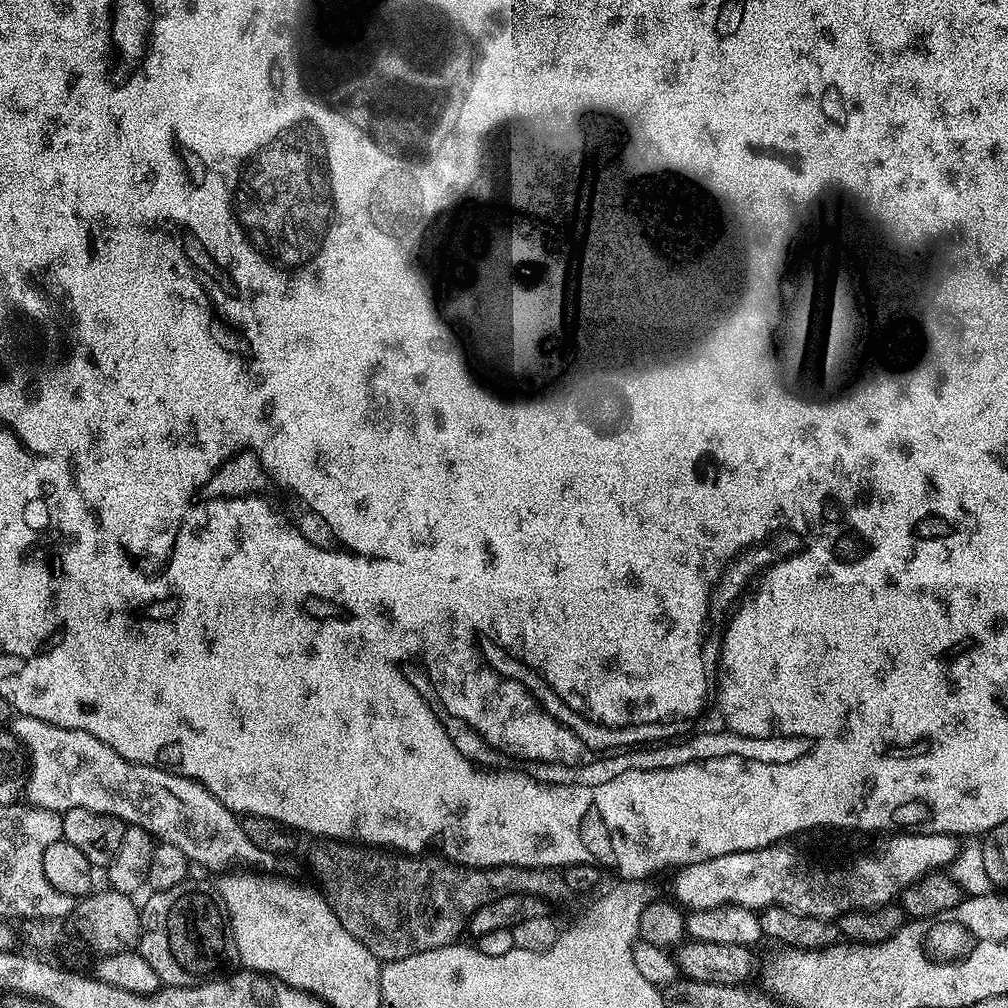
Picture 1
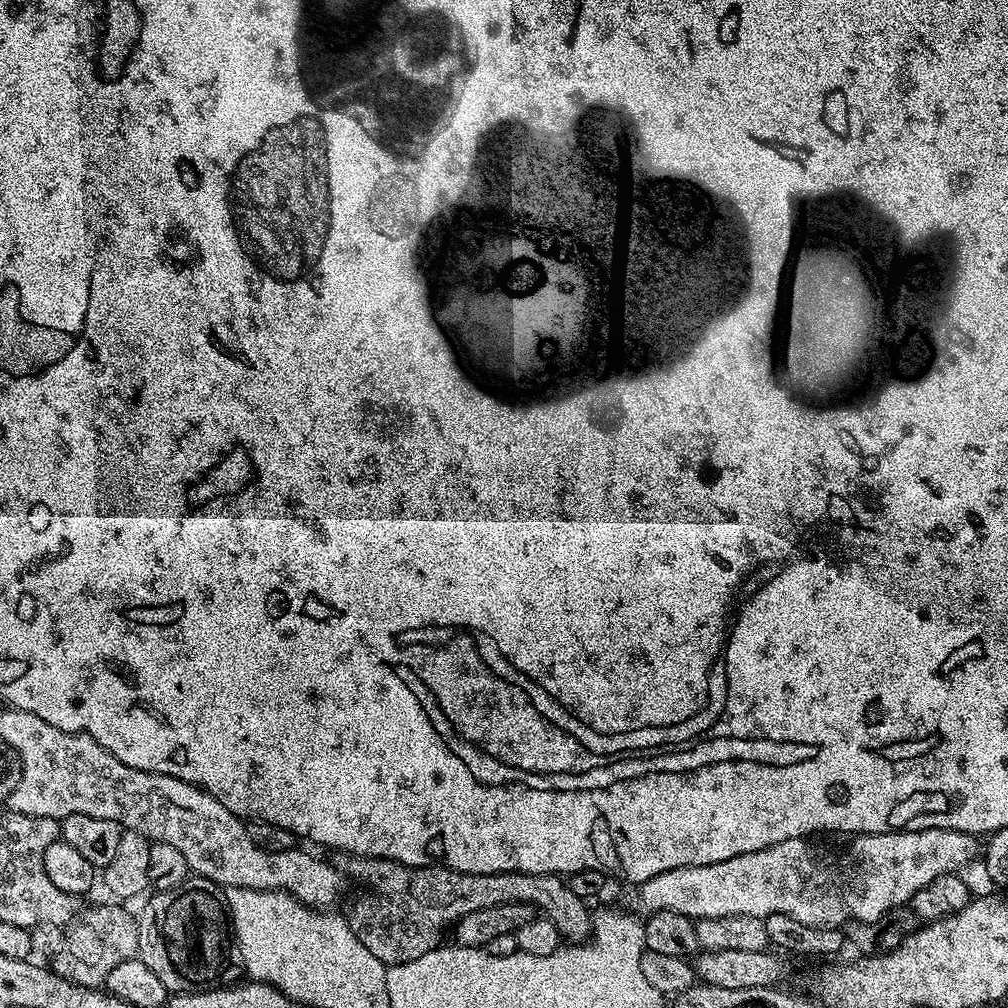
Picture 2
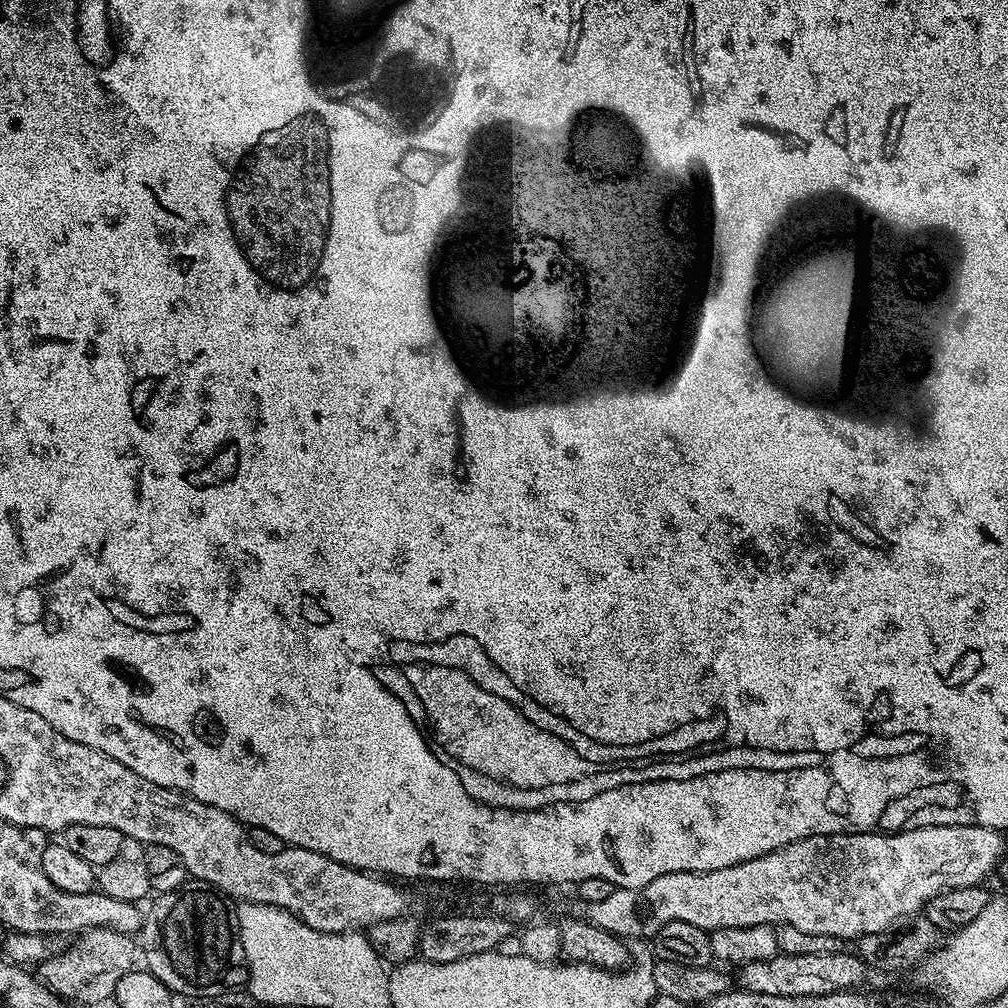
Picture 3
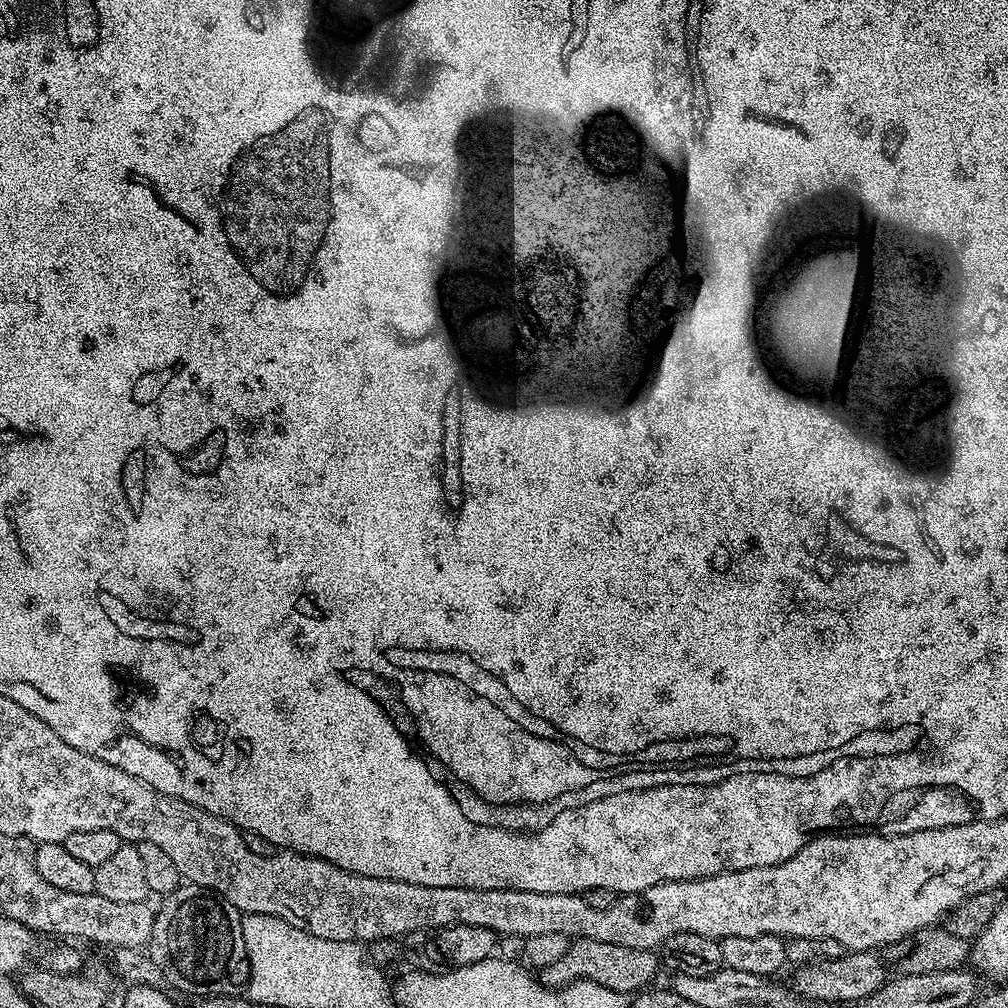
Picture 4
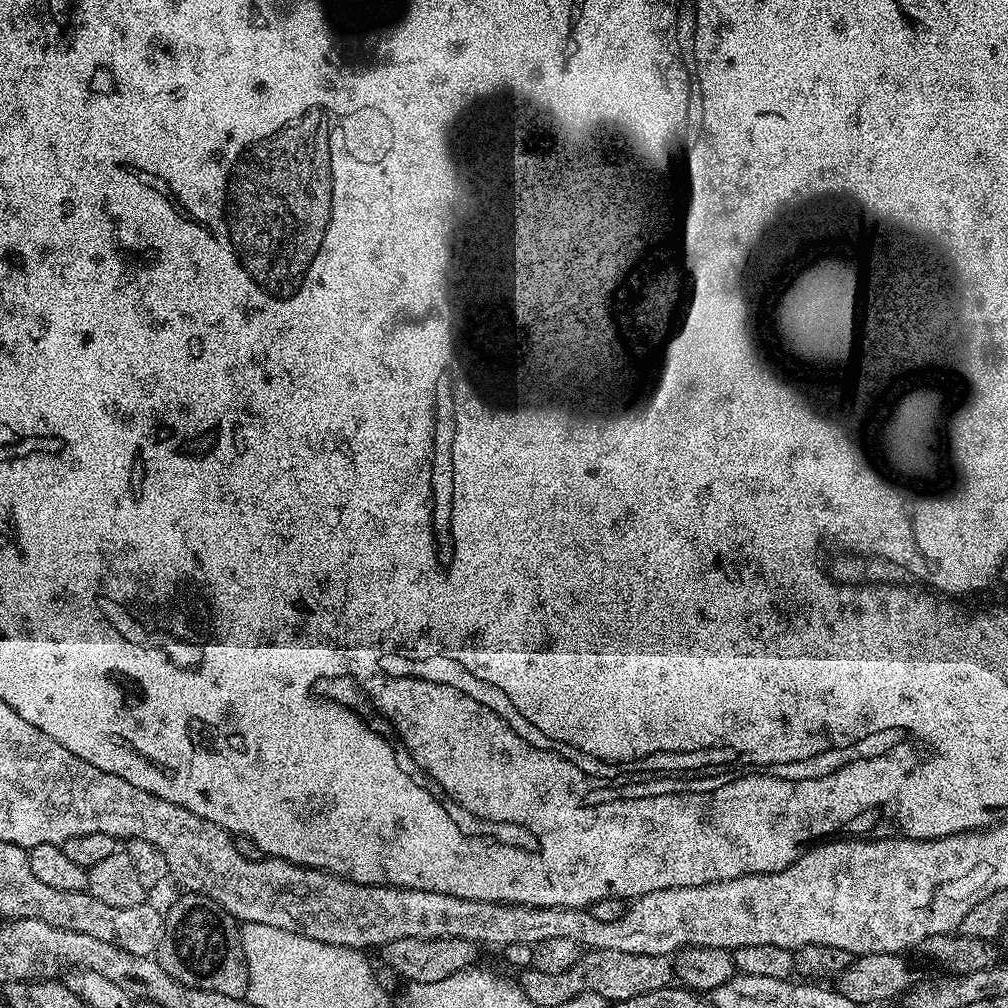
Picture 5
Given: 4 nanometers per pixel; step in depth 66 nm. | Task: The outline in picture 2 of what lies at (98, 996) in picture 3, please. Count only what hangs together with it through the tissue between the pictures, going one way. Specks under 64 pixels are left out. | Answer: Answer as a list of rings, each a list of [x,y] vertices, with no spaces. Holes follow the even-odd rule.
[[[120,902],[96,904],[93,908],[81,907],[80,913],[63,929],[64,941],[50,961],[52,971],[78,986],[99,988],[108,979],[108,972],[118,966],[118,962],[133,959],[138,953],[140,926],[135,915],[127,912]]]

